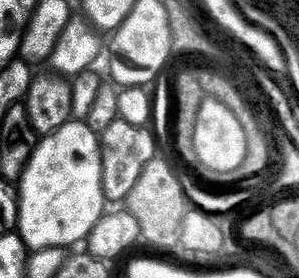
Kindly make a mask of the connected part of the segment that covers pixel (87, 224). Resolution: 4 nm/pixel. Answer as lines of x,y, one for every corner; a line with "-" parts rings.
84,120
68,121
50,137
40,138
37,149
27,163
25,173
19,182
21,210
17,220
19,236
26,250
42,249
68,250
68,245
77,245
88,238
89,232
107,212
103,191
103,167
101,166
101,143
98,130
92,129

